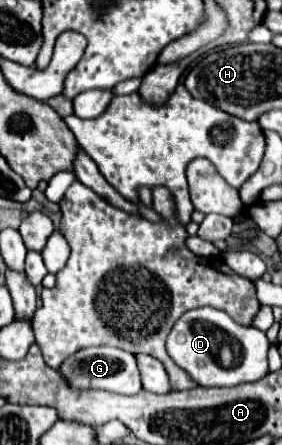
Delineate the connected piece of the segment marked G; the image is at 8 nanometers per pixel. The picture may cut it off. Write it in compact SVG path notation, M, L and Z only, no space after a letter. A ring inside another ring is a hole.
M91 346L79 350L79 354L71 354L59 366L61 376L69 382L75 390L109 390L113 394L137 394L141 390L141 378L137 370L135 356L131 352L111 348L111 346Z

